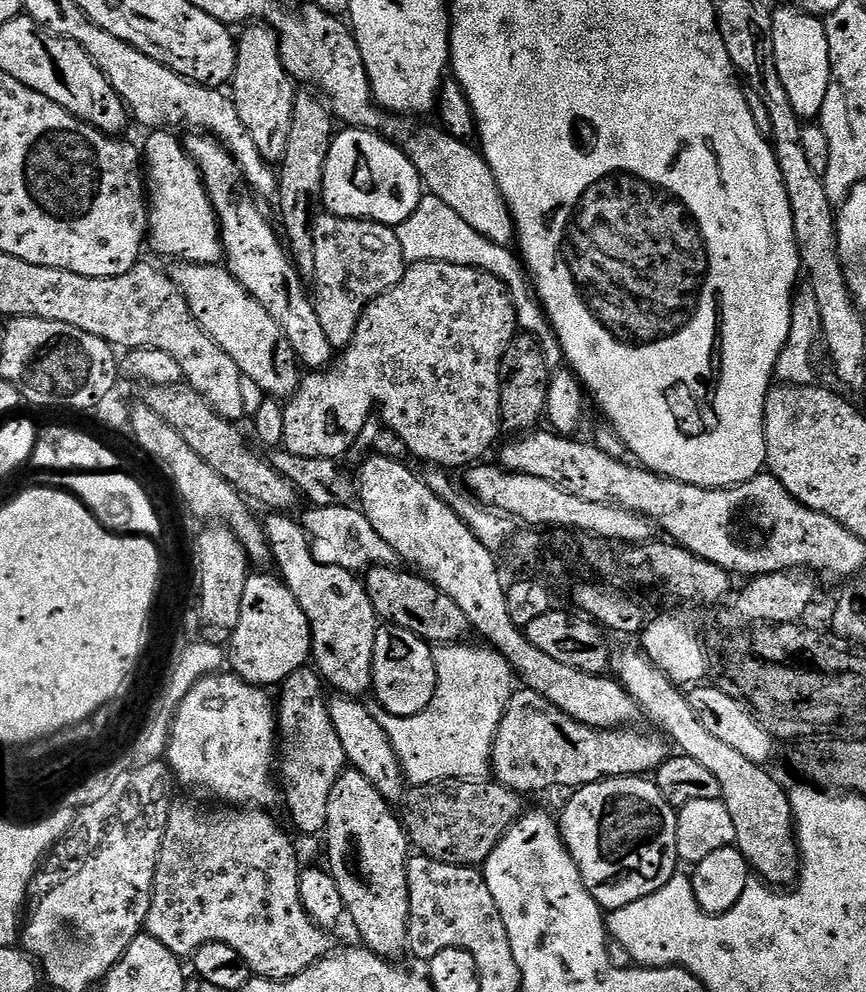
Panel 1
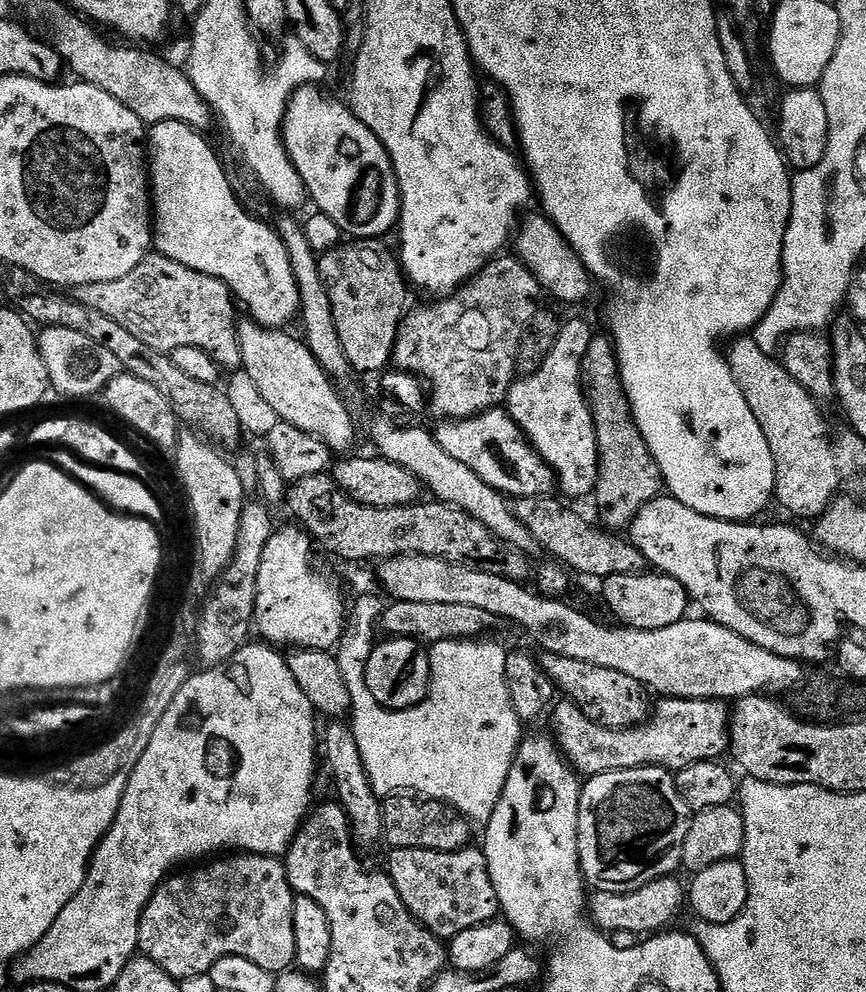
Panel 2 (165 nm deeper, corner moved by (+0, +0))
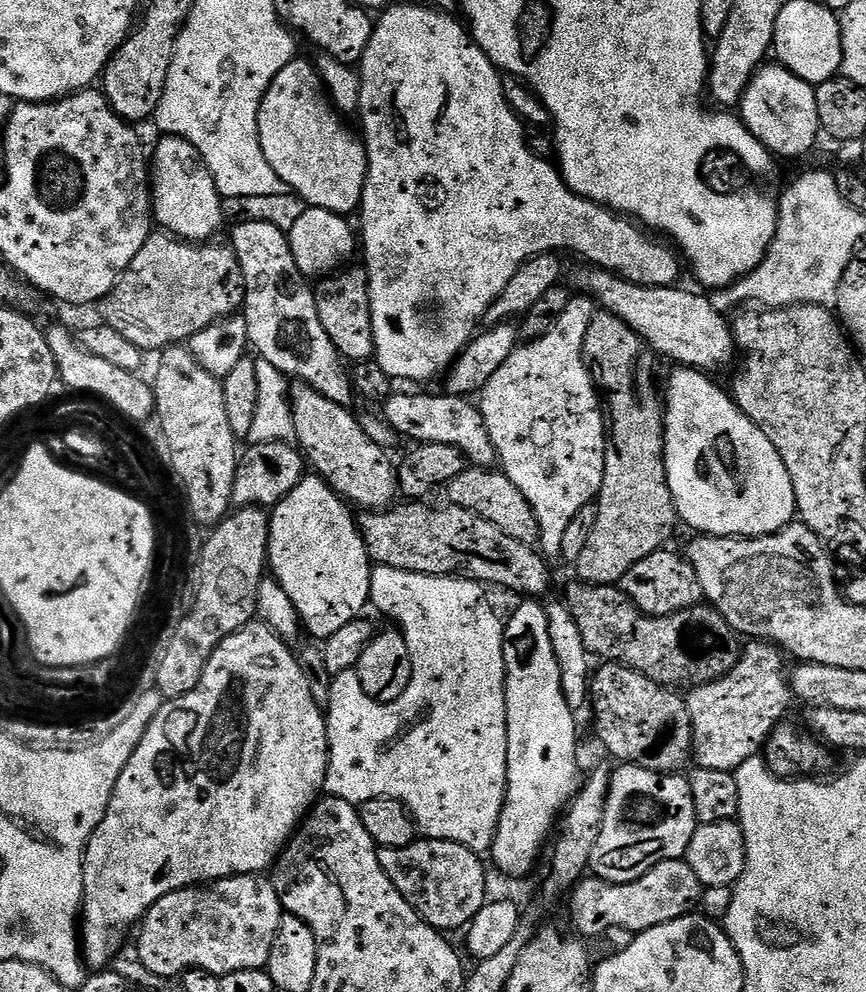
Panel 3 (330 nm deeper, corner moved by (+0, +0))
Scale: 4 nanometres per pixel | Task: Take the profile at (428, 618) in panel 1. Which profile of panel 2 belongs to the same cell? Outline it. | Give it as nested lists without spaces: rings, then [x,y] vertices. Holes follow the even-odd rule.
[[[549,652],[541,653],[538,658],[538,663],[543,672],[546,674],[548,680],[551,681],[551,683],[557,689],[559,689],[559,691],[561,688],[561,690],[564,691],[566,695],[568,695],[565,697],[567,697],[567,699],[571,701],[571,703],[578,705],[578,707],[580,707],[580,709],[582,710],[582,714],[586,714],[586,718],[590,718],[596,724],[601,724],[603,728],[633,728],[635,724],[645,723],[650,715],[650,704],[648,708],[648,700],[646,697],[644,697],[644,695],[646,695],[646,689],[644,685],[637,682],[637,680],[635,680],[634,678],[630,678],[629,675],[622,674],[621,671],[610,670],[609,667],[594,666],[593,663],[581,662],[574,658],[564,658],[562,655],[550,654]]]

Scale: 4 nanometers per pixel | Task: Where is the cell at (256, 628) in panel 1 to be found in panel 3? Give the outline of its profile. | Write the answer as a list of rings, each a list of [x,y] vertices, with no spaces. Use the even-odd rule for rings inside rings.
[[[315,474],[305,475],[303,480],[286,494],[271,509],[268,522],[268,568],[270,574],[286,590],[294,610],[298,610],[303,629],[309,637],[323,642],[335,634],[342,626],[361,619],[360,612],[369,607],[370,578],[373,563],[364,545],[364,535],[360,533],[357,517],[352,517],[353,509],[343,496],[339,496],[327,480]]]

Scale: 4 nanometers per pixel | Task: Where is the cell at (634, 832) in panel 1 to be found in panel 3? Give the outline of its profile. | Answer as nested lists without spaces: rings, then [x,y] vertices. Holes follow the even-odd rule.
[[[637,764],[617,767],[612,773],[598,842],[594,842],[591,875],[615,884],[634,882],[658,862],[683,860],[697,823],[694,798],[683,775],[646,770]]]

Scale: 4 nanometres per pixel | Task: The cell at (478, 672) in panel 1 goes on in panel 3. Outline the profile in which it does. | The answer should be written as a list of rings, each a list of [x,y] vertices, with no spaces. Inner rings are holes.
[[[378,564],[373,567],[370,578],[371,607],[377,608],[392,620],[404,620],[402,631],[404,641],[410,650],[411,680],[406,690],[394,702],[379,704],[362,690],[362,682],[355,670],[343,672],[332,678],[330,706],[326,710],[328,721],[328,773],[324,779],[324,792],[354,805],[362,805],[367,800],[398,800],[408,809],[417,829],[427,839],[449,840],[466,846],[471,852],[484,854],[489,851],[496,837],[496,827],[502,814],[508,786],[508,731],[506,730],[506,662],[504,661],[504,625],[498,613],[488,601],[485,585],[475,580],[460,580],[457,576],[431,576],[410,570],[398,570],[394,566]]]

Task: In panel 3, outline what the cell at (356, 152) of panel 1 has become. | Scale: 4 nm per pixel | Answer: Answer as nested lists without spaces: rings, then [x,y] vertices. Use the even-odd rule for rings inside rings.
[[[297,58],[291,60],[270,82],[270,90],[260,103],[258,110],[258,138],[262,146],[262,154],[266,154],[266,162],[274,166],[274,174],[286,182],[289,189],[308,206],[325,208],[337,212],[339,216],[348,218],[359,209],[362,194],[366,186],[368,173],[368,149],[364,141],[343,124],[341,113],[337,112],[322,81],[316,71],[316,65],[310,59]]]

